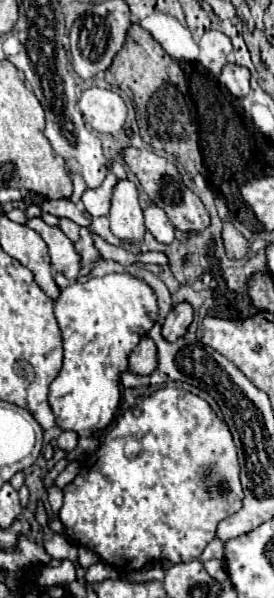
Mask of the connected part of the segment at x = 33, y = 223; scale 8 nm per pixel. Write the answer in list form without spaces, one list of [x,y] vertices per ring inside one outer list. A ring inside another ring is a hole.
[[[40,217],[30,219],[26,225],[30,229],[34,229],[46,241],[48,251],[50,251],[50,259],[52,259],[52,267],[56,271],[64,273],[68,279],[76,279],[78,271],[80,271],[82,257],[78,255],[74,243],[58,227],[46,225]]]

